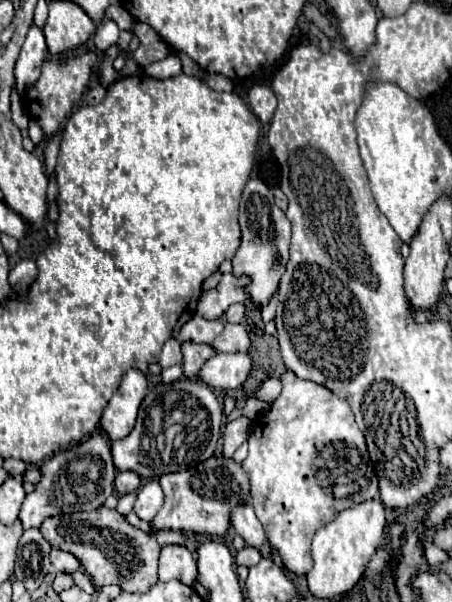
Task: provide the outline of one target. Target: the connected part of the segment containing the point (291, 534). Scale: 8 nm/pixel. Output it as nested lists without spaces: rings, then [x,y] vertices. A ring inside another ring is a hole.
[[[285,371],[279,379],[283,385],[281,395],[253,421],[249,433],[249,453],[241,467],[249,475],[253,509],[271,547],[277,551],[283,567],[289,573],[303,577],[313,567],[311,539],[315,531],[329,523],[339,511],[379,497],[379,481],[367,453],[365,437],[355,423],[349,403],[333,395],[323,385],[299,379],[293,371]]]

